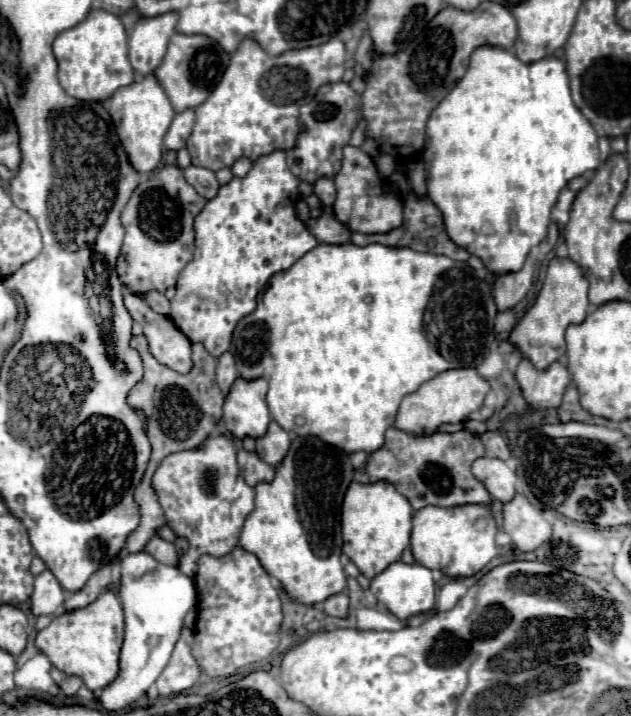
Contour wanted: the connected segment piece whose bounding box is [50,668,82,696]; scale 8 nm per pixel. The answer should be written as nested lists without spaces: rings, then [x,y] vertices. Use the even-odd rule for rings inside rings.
[[[52,668],[50,674],[52,674],[54,682],[60,686],[60,690],[62,690],[66,696],[74,696],[76,690],[82,686],[82,680],[80,680],[78,676],[68,676],[68,674],[60,672],[58,668]]]

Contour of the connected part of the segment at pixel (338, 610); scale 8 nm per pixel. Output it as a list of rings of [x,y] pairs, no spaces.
[[[338,592],[336,596],[330,596],[324,600],[324,612],[330,616],[344,618],[348,614],[348,596],[344,592]]]

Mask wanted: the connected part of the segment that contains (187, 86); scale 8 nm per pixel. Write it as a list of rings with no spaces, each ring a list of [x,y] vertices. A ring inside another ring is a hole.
[[[174,34],[170,38],[170,46],[168,52],[160,64],[160,68],[156,68],[156,78],[162,84],[162,88],[166,90],[168,98],[172,100],[172,106],[176,112],[182,112],[186,108],[196,108],[200,106],[212,92],[212,88],[216,88],[216,84],[220,82],[226,66],[228,66],[230,54],[216,44],[212,38],[208,36],[188,36],[188,34]]]

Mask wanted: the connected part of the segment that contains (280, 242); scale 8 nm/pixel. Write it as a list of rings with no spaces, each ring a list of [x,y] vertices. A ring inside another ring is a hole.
[[[286,152],[260,156],[246,176],[234,176],[228,184],[220,186],[216,198],[208,200],[194,220],[196,250],[194,258],[180,272],[170,318],[190,342],[204,344],[204,348],[216,358],[230,348],[236,322],[256,308],[256,296],[268,278],[276,272],[288,270],[296,260],[300,260],[318,244],[316,238],[308,232],[306,224],[296,216],[298,184],[298,176],[294,176],[286,164]]]

